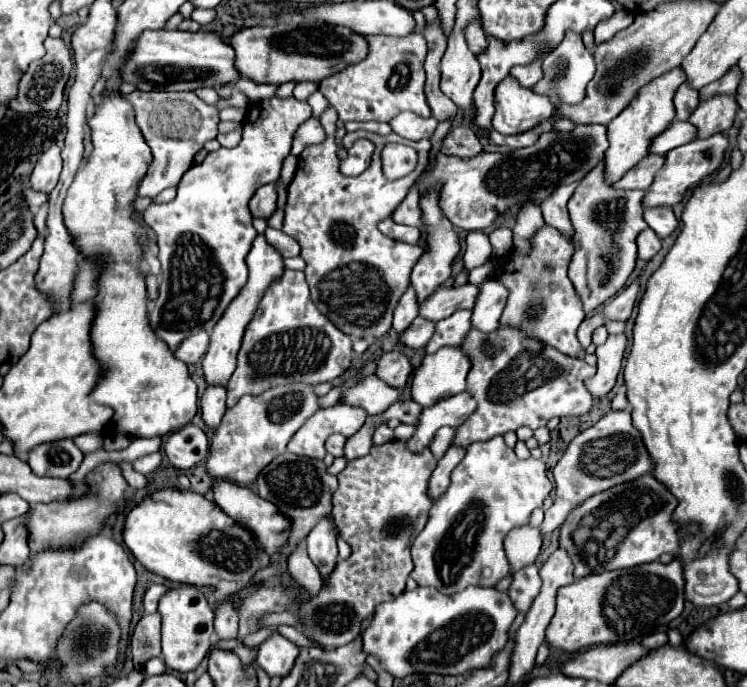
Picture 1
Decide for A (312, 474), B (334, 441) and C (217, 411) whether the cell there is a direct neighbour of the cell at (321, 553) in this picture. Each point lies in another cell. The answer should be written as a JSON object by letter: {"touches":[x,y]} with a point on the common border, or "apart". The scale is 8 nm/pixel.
{"A":{"touches":[316,523]},"B":"apart","C":"apart"}

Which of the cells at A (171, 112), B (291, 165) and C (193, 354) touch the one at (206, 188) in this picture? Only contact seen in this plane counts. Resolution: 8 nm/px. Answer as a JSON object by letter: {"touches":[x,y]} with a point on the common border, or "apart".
{"A":{"touches":[183,174]},"B":{"touches":[282,166]},"C":{"touches":[189,336]}}

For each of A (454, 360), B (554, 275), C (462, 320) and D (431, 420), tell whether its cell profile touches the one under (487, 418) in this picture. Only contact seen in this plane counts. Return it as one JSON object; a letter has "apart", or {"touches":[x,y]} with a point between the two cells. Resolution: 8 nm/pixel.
{"A":{"touches":[469,366]},"B":{"touches":[541,342]},"C":{"touches":[464,337]},"D":{"touches":[472,411]}}

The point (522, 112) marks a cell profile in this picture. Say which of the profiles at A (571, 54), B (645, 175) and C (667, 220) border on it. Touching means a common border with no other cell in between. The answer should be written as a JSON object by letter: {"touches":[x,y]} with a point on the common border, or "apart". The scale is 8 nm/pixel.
{"A":{"touches":[542,93]},"B":"apart","C":"apart"}

